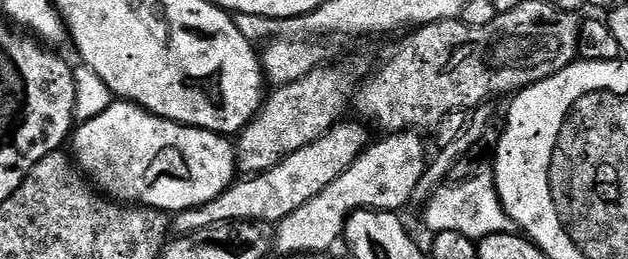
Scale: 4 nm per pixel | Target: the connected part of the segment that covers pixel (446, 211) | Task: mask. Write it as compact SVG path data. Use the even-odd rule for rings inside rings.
M480 173L473 179L466 179L464 183L437 187L432 191L430 199L426 200L424 207L427 208L423 211L423 223L431 233L452 231L478 241L490 235L516 230L515 222L499 206L490 174Z

